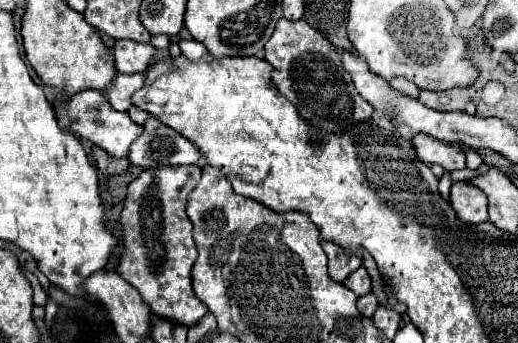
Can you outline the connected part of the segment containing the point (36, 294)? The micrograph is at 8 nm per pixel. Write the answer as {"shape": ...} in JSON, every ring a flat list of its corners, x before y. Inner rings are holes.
{"shape":[[25,271,25,277,29,279,29,283,31,283,31,287,33,287,33,303,45,307,45,303,47,303,47,293,45,293,45,289,41,287,39,279,37,279,33,273,29,273,29,271]]}

